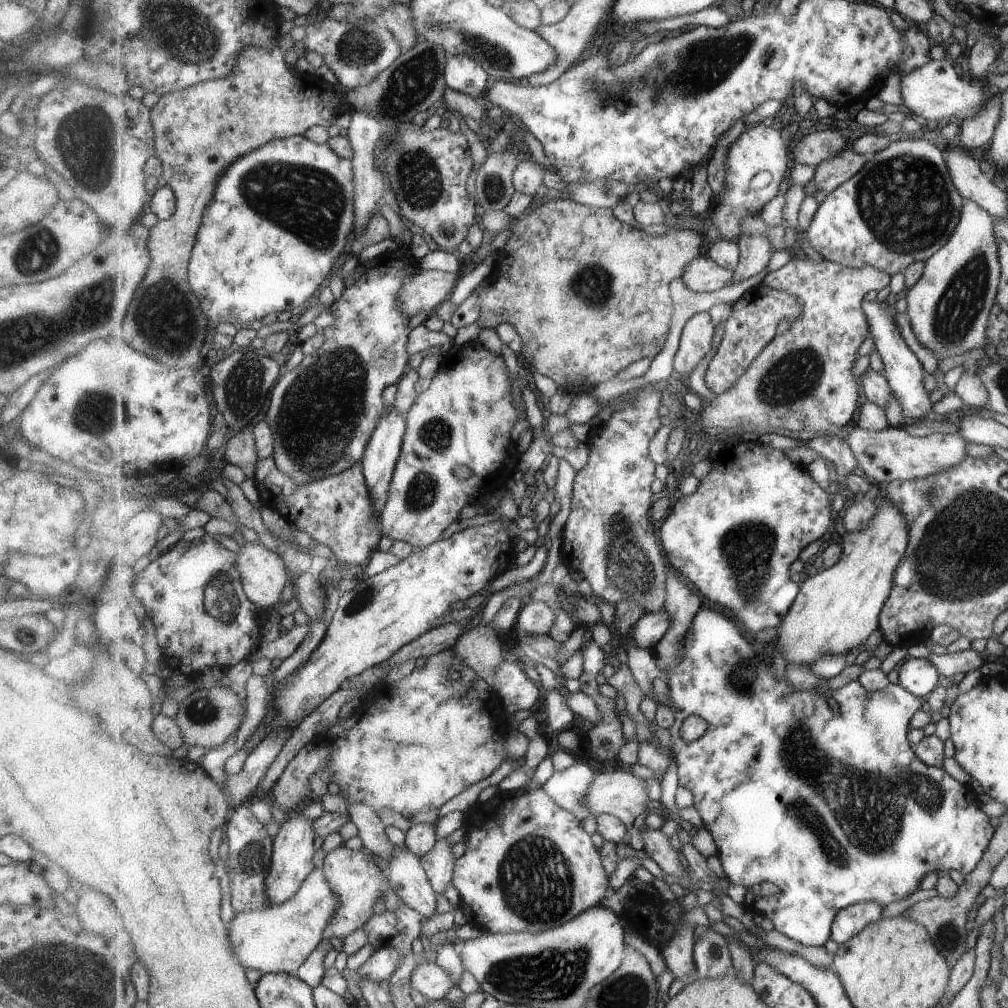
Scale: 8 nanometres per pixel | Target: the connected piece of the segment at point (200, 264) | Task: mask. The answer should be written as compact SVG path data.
M295 135L291 138L268 142L265 146L235 159L235 162L232 162L217 179L215 194L204 212L203 224L199 229L189 266L188 281L202 302L203 310L207 313L207 316L216 324L239 322L245 326L255 322L255 319L267 316L267 314L279 314L283 310L293 310L295 306L299 308L307 301L312 302L312 298L320 292L321 286L327 284L327 280L335 274L351 244L356 217L354 213L355 187L356 180L352 159L339 156L329 146L329 143L319 144L308 139L305 135Z

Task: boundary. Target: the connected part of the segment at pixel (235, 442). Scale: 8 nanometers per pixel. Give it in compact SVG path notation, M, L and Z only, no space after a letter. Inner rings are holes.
M252 430L232 434L224 450L225 461L228 464L240 466L247 475L249 481L255 480L258 460L257 441Z

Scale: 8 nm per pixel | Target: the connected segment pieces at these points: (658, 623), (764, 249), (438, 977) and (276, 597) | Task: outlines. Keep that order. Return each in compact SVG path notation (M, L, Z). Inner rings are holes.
M663 609L658 613L645 614L634 624L634 630L631 630L634 643L639 648L652 650L660 642L662 636L667 634L670 623L669 613Z
M741 235L737 242L740 248L740 263L734 272L734 284L762 273L768 268L771 258L777 252L764 236Z
M436 962L419 963L413 971L412 987L427 999L443 1000L456 985L452 975L447 974Z
M246 542L236 554L236 567L242 578L242 588L245 594L255 603L260 610L282 602L290 591L287 565L280 554L271 552L261 543Z

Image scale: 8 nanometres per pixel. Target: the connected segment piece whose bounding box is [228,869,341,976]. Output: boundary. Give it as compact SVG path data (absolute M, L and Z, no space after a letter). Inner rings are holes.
M315 869L299 892L285 904L235 912L228 927L233 954L246 969L296 976L311 953L325 940L324 932L339 908L340 898L331 888L325 870Z

